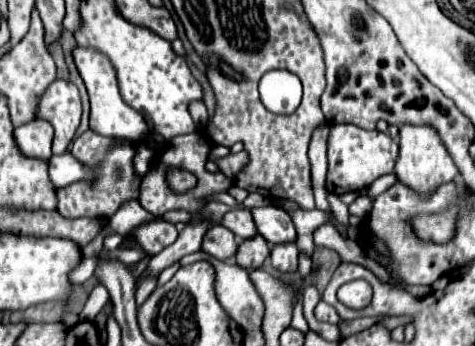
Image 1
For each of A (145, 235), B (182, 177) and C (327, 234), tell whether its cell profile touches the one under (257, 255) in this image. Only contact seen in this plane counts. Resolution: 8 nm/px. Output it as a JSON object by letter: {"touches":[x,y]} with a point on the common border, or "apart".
{"A":"apart","B":"apart","C":"apart"}

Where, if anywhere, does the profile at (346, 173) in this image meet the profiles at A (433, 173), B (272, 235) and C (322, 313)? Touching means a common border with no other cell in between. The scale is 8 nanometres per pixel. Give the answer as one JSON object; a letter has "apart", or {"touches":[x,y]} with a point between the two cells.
{"A":{"touches":[398,155]},"B":"apart","C":"apart"}

